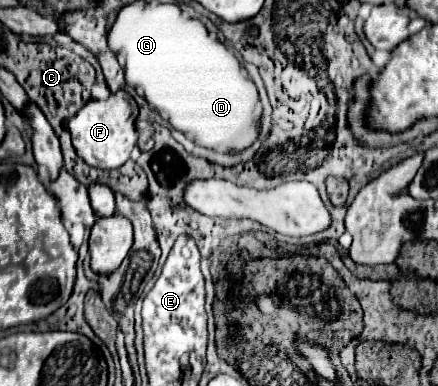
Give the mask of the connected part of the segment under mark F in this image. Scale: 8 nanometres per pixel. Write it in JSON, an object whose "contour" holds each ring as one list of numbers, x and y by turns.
{"contour":[[116,91,108,99,88,101,68,123,72,143,76,153,90,165,98,169,116,169,124,165,130,157,130,151,134,149,138,135,136,135,136,117,138,117,138,105,126,91]]}

